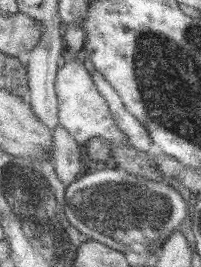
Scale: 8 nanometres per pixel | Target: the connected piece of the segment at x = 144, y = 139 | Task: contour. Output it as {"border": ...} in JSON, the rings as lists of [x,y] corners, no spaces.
{"border":[[[94,71],[92,74],[98,91],[106,97],[112,114],[118,126],[127,134],[130,145],[137,150],[148,151],[154,143],[150,131],[126,108],[121,94],[110,85],[109,80],[104,78],[100,71]]]}

